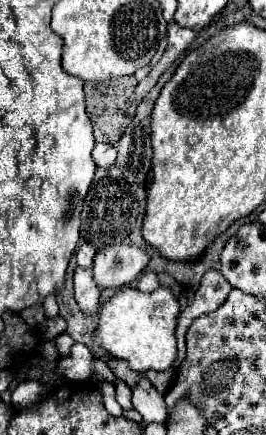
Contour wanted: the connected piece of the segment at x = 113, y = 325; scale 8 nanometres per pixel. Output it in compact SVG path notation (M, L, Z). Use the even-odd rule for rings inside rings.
M160 286L154 292L140 292L134 288L118 290L110 300L98 308L94 342L104 348L112 358L122 358L136 372L168 370L176 358L176 318L180 314L174 294Z

